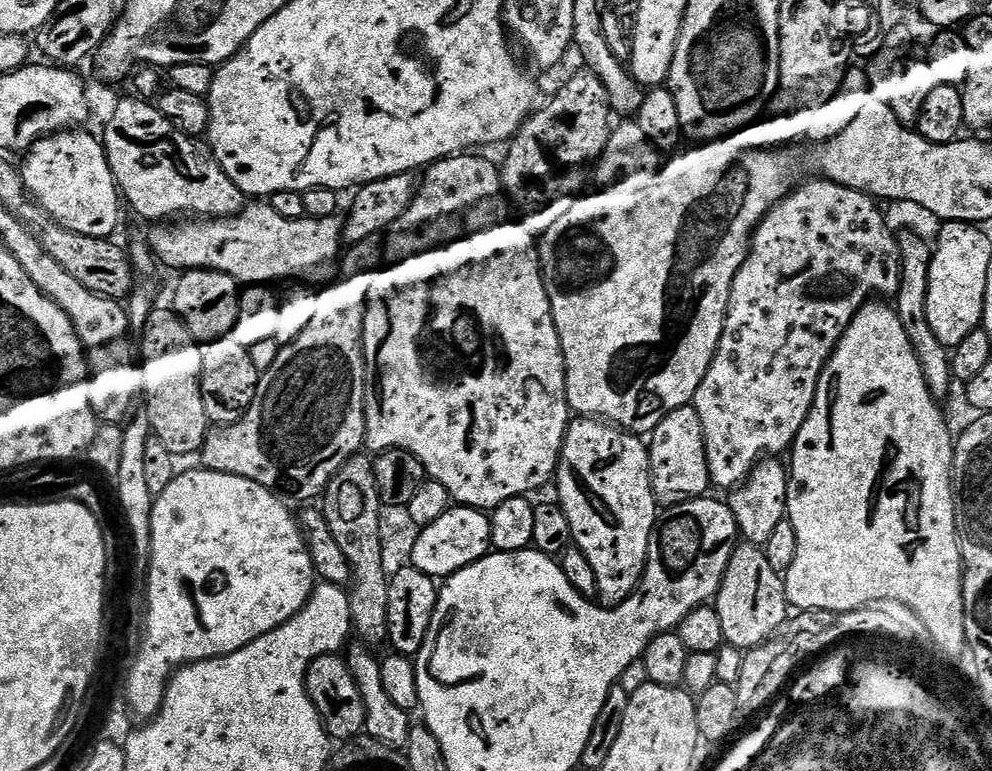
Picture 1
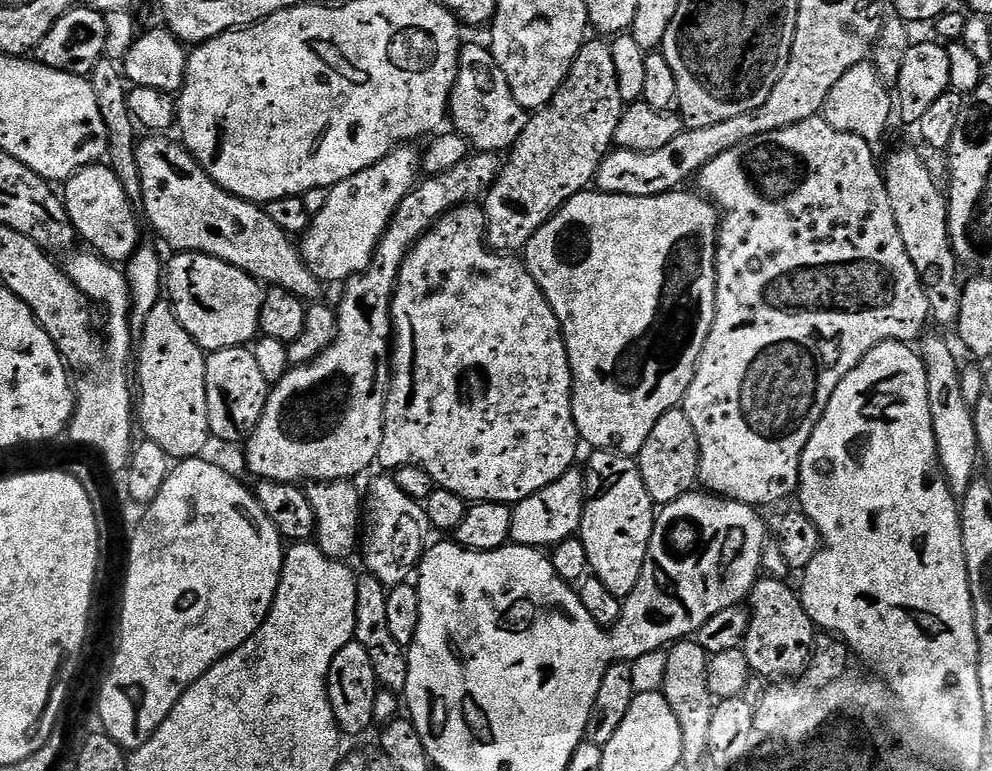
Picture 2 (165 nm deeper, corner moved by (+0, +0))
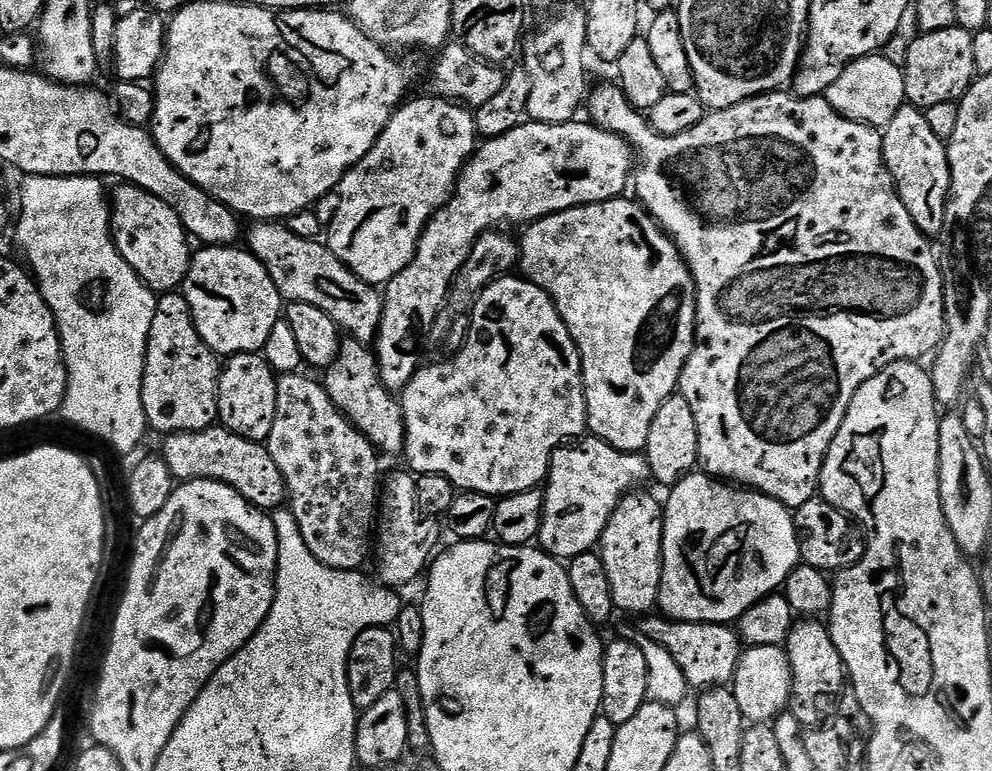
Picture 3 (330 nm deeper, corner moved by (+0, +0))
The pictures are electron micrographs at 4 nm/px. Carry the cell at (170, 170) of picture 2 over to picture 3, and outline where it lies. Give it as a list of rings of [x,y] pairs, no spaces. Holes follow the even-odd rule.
[[[256,222],[251,225],[253,228],[246,232],[246,240],[248,236],[247,251],[258,258],[258,262],[262,262],[262,266],[266,266],[266,270],[270,274],[270,278],[274,282],[274,286],[280,292],[281,297],[285,301],[297,304],[298,302],[306,302],[306,306],[318,306],[318,310],[322,310],[322,314],[330,314],[330,318],[340,329],[341,333],[347,334],[353,340],[361,340],[362,343],[371,345],[376,339],[376,332],[380,329],[380,319],[384,313],[384,298],[379,287],[368,284],[362,278],[358,278],[358,274],[354,274],[348,267],[336,257],[333,252],[328,249],[327,243],[320,240],[307,240],[306,238],[297,238],[295,234],[290,234],[287,226],[280,222]]]

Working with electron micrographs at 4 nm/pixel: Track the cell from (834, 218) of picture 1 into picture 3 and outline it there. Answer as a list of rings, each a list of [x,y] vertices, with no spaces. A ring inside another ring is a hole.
[[[615,83],[600,84],[596,89],[593,87],[586,96],[586,110],[587,108],[589,114],[592,115],[589,116],[591,123],[595,124],[597,128],[601,128],[603,132],[614,132],[632,145],[632,151],[639,160],[634,168],[635,199],[639,201],[645,212],[649,212],[655,218],[656,223],[664,229],[666,235],[675,242],[676,249],[683,254],[684,261],[688,263],[688,268],[692,271],[692,277],[696,283],[696,341],[692,347],[690,358],[680,375],[678,392],[679,395],[686,398],[686,402],[690,402],[690,411],[694,413],[694,422],[698,426],[699,463],[702,465],[703,471],[707,475],[715,476],[718,480],[731,482],[733,485],[743,486],[754,492],[761,492],[764,496],[782,502],[789,510],[806,506],[806,502],[817,499],[824,459],[838,434],[838,430],[842,426],[842,422],[846,418],[848,407],[856,391],[867,380],[874,378],[874,374],[878,374],[886,366],[890,366],[894,362],[899,360],[923,361],[922,358],[927,352],[928,355],[935,353],[936,349],[940,347],[940,342],[943,340],[946,331],[944,327],[944,273],[942,264],[938,259],[937,249],[936,252],[932,249],[933,241],[924,236],[922,230],[918,230],[918,226],[914,226],[914,218],[910,218],[910,210],[906,210],[906,206],[902,206],[902,198],[898,194],[896,183],[892,181],[892,175],[888,173],[888,167],[884,164],[883,135],[873,128],[871,124],[860,124],[856,120],[847,120],[845,116],[834,110],[834,106],[830,106],[830,102],[824,96],[798,96],[788,90],[767,92],[761,96],[750,98],[746,102],[738,102],[738,106],[730,106],[726,110],[709,111],[702,118],[702,122],[698,122],[698,126],[673,136],[663,136],[655,132],[648,122],[647,115],[641,109],[635,108],[626,98],[624,91]]]

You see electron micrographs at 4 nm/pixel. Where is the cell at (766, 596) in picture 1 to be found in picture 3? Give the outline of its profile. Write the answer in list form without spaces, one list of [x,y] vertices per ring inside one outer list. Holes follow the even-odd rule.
[[[804,618],[793,623],[786,651],[792,675],[792,697],[788,699],[788,708],[805,729],[819,729],[825,723],[823,720],[827,721],[835,713],[837,701],[846,687],[846,673],[838,646],[834,646],[827,623]]]

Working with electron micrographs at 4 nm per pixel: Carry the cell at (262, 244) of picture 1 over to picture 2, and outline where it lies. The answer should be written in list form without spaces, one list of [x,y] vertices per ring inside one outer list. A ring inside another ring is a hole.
[[[401,146],[395,148],[386,158],[379,160],[374,166],[338,182],[328,194],[326,207],[316,216],[312,217],[312,224],[299,241],[298,247],[306,265],[321,282],[328,280],[340,280],[347,282],[353,276],[359,276],[361,272],[372,266],[372,259],[376,253],[380,239],[392,215],[398,210],[398,206],[412,192],[418,183],[418,175],[421,171],[421,153],[415,152],[415,147]]]

